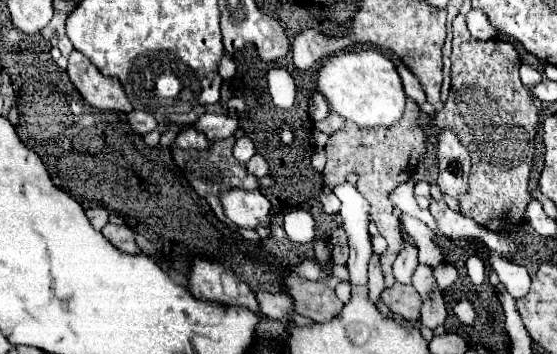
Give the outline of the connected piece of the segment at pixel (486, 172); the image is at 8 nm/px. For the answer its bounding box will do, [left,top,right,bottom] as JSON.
[432,16,538,232]

